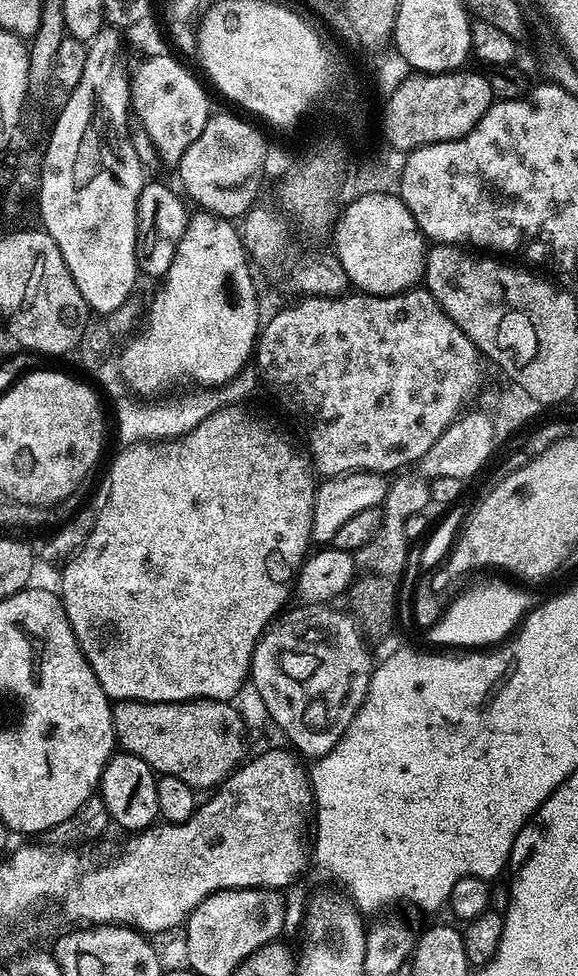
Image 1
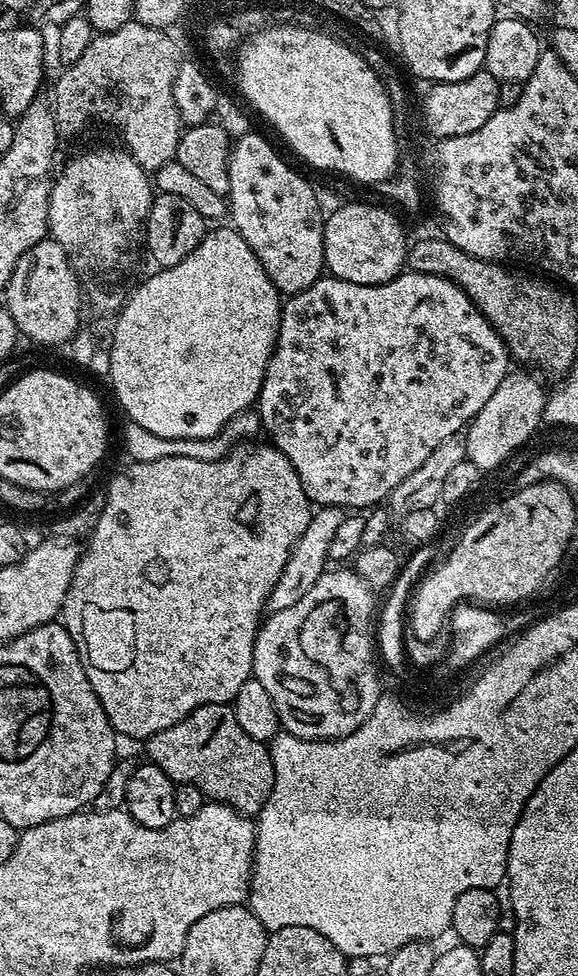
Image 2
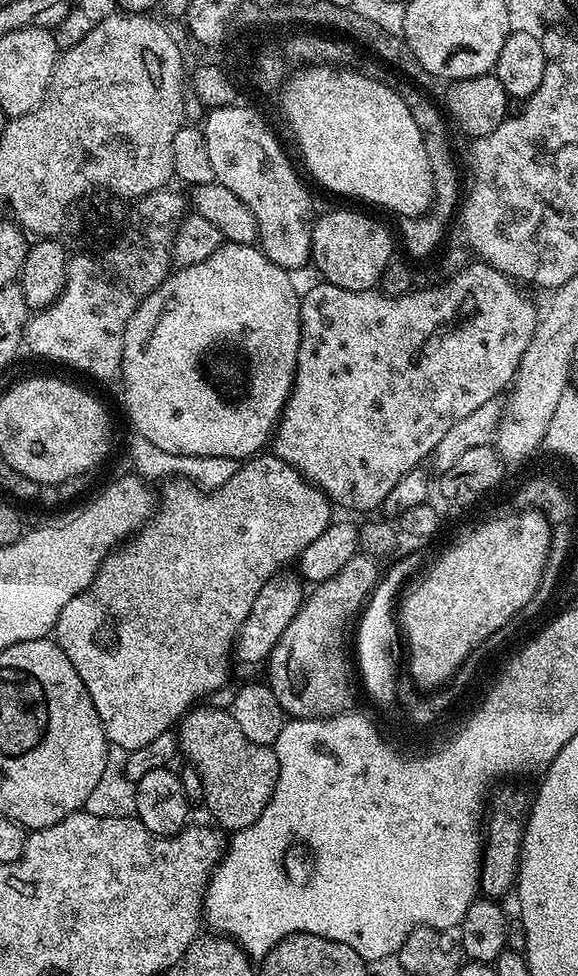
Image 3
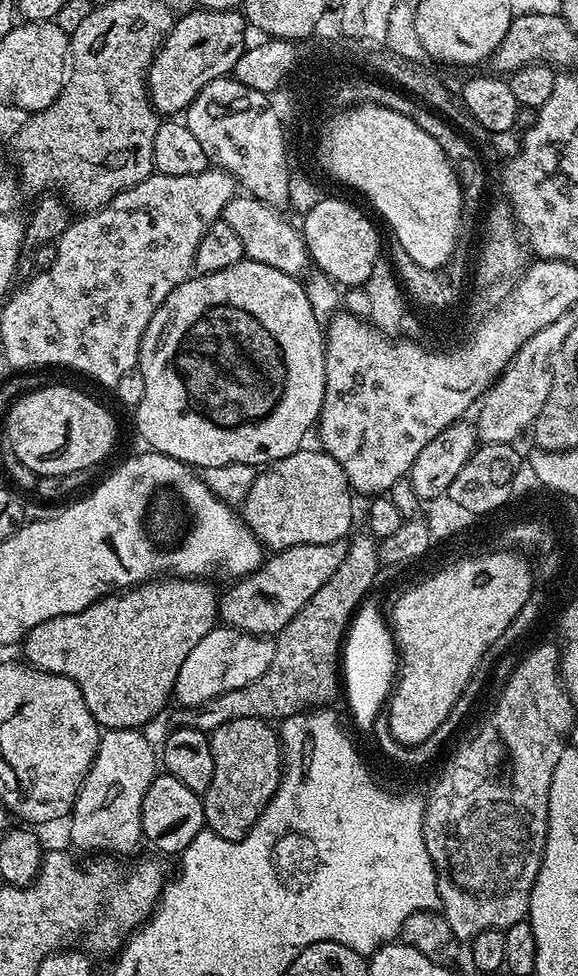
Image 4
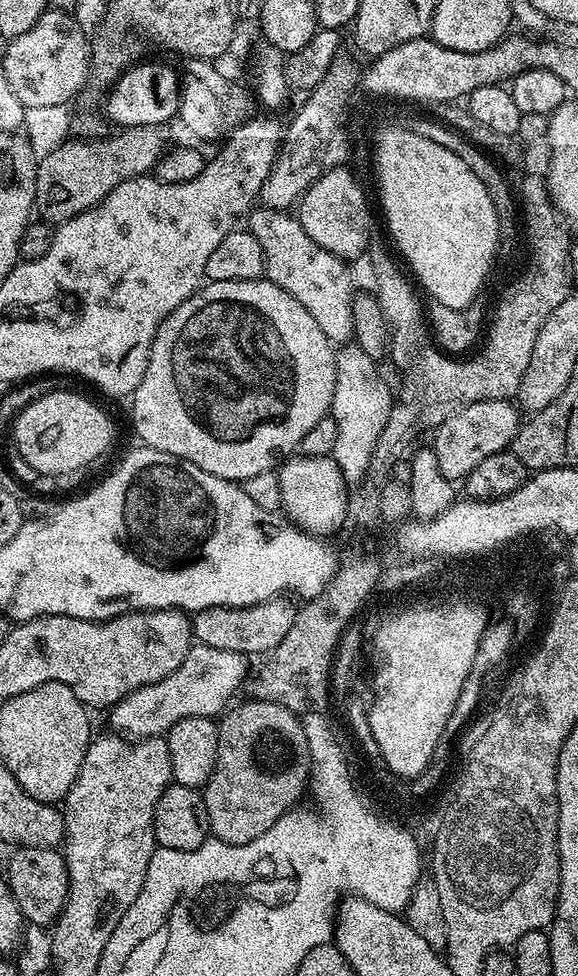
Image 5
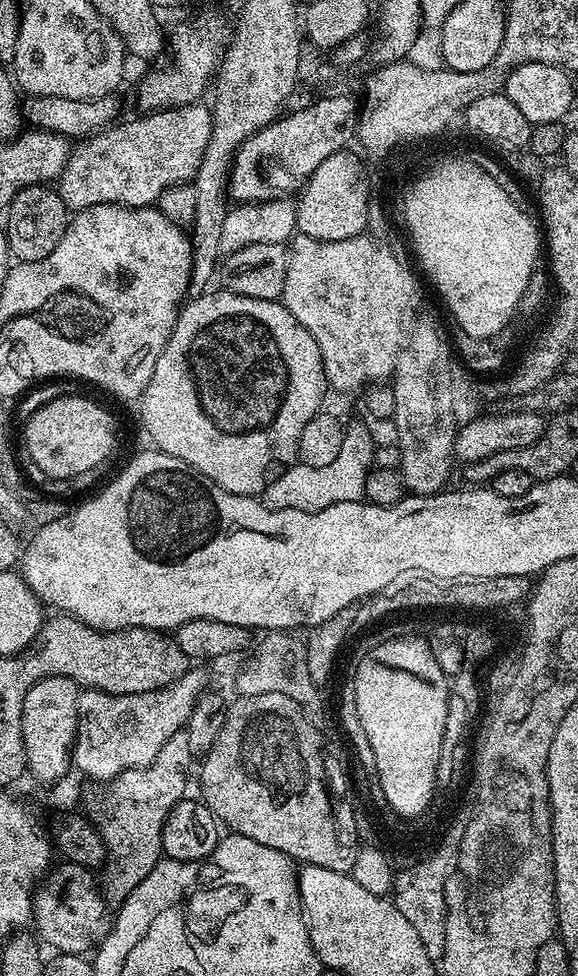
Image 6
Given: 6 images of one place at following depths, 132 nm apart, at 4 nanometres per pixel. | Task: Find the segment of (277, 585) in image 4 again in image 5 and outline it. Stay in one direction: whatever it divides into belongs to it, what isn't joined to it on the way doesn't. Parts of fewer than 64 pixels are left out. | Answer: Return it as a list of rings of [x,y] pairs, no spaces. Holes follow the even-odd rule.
[[[277,598],[245,608],[207,608],[193,612],[190,616],[193,641],[214,646],[214,650],[234,650],[249,658],[263,657],[280,645],[294,622],[297,609],[287,602],[287,599]]]

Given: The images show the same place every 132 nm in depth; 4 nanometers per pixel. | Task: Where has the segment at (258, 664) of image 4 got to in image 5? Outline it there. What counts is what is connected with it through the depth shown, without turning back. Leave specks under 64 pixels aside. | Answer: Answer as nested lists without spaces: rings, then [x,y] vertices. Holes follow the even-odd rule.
[[[193,643],[189,648],[186,658],[182,658],[182,666],[174,670],[174,674],[166,674],[162,682],[154,682],[150,686],[142,686],[130,694],[123,696],[116,704],[107,709],[108,724],[113,733],[119,734],[125,738],[143,738],[146,736],[164,736],[182,718],[191,716],[210,716],[215,717],[223,713],[229,707],[232,695],[240,688],[240,683],[244,679],[247,681],[249,657],[242,655],[241,652],[234,650],[214,650],[214,646]]]

